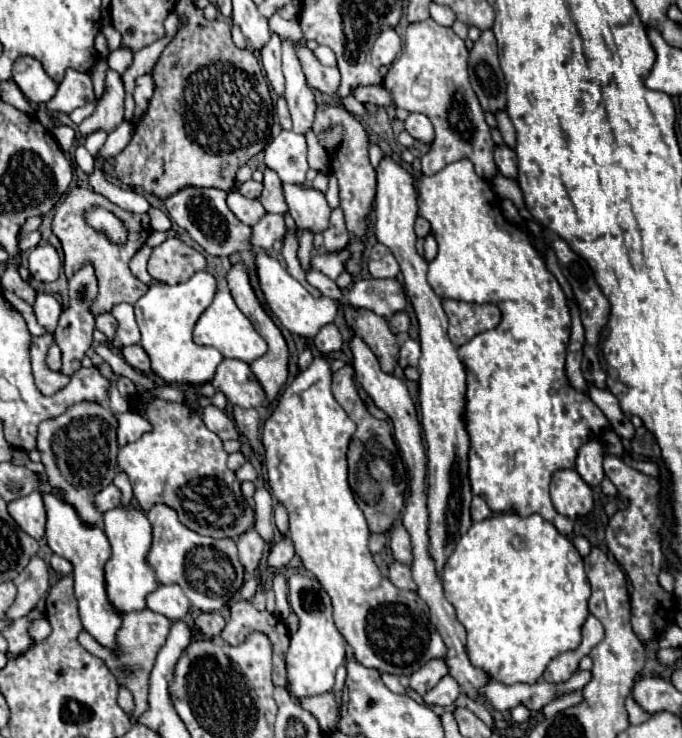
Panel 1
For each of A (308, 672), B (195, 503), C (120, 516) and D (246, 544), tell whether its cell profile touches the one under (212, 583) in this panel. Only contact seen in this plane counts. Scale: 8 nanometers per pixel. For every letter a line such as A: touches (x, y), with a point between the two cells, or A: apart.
A: apart
B: touches (187, 526)
C: touches (149, 548)
D: touches (239, 558)

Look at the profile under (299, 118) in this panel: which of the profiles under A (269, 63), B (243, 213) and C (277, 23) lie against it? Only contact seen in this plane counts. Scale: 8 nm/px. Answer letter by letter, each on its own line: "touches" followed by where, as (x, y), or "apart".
A: touches (281, 68)
B: apart
C: touches (290, 38)

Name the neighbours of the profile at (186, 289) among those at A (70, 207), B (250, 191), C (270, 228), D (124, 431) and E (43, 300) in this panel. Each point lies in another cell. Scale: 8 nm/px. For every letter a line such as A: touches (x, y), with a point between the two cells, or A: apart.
A: touches (142, 295)
B: apart
C: apart
D: apart
E: apart

